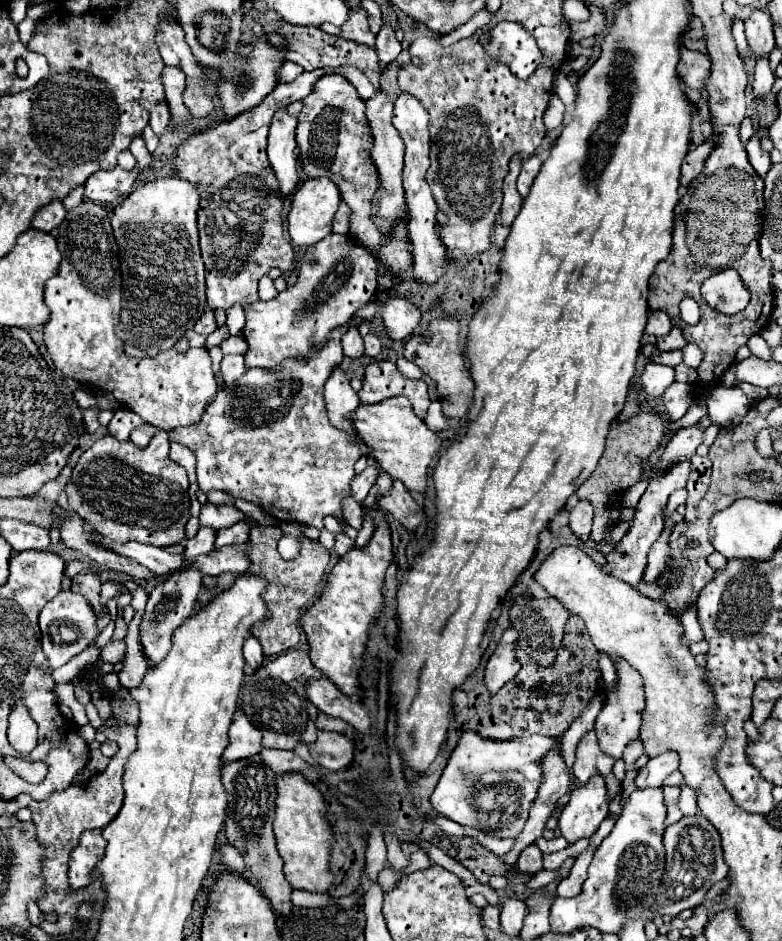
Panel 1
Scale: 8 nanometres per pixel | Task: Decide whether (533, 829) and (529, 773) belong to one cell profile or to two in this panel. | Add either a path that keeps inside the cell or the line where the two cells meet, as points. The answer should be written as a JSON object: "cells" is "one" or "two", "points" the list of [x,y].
{"cells":"two","points":[[514,838],[522,832],[529,817],[529,810],[537,799],[538,791],[542,784],[540,761],[551,748],[560,746]]}

